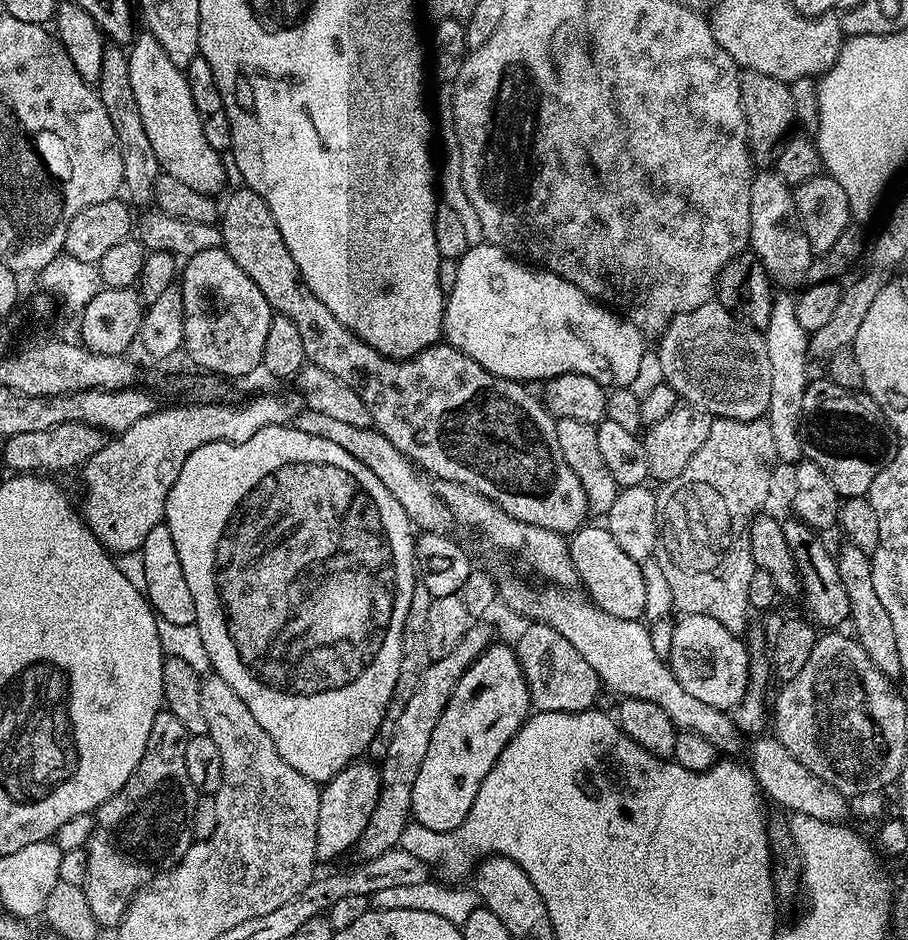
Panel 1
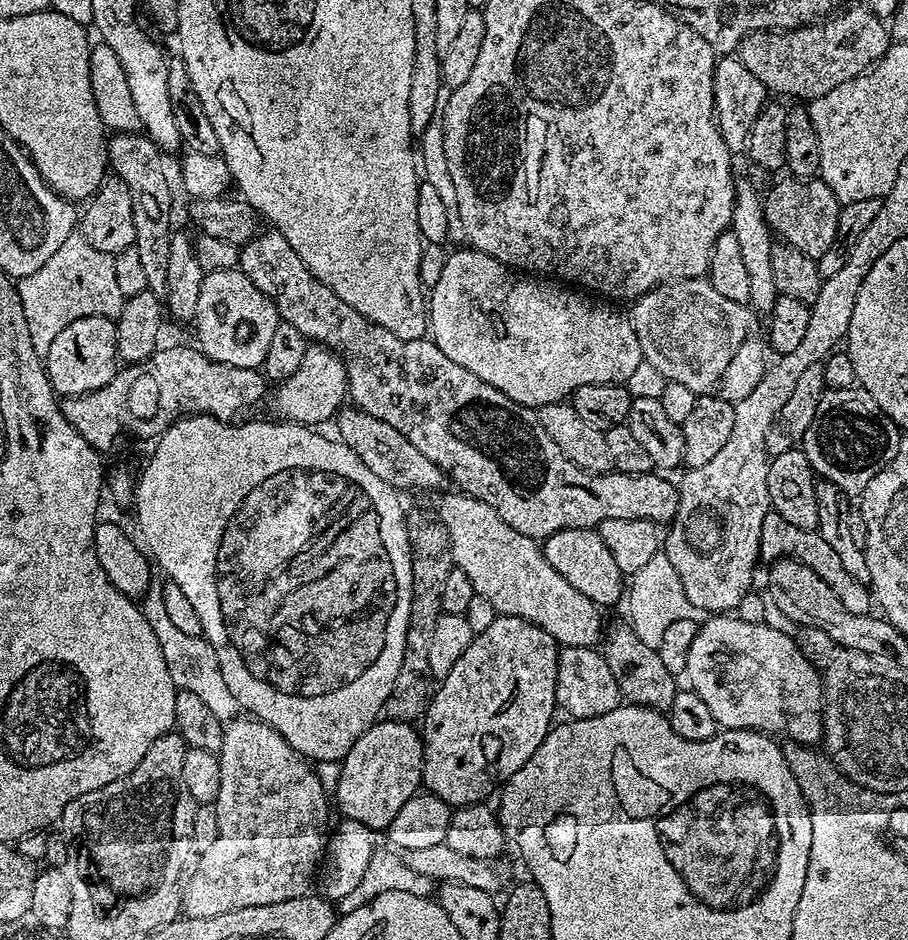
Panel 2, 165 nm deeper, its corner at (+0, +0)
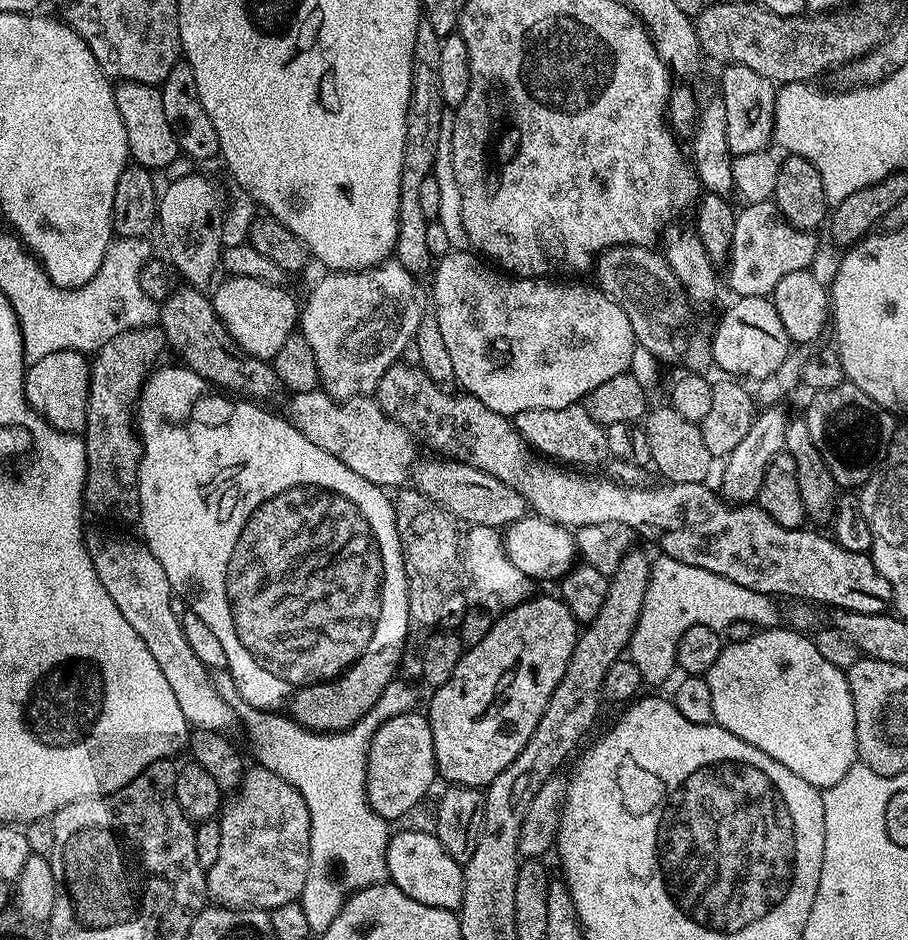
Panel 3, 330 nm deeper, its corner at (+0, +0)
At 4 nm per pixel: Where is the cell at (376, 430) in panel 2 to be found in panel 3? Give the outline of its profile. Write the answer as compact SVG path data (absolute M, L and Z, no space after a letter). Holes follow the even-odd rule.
M460 458L442 459L444 460L430 461L425 468L417 467L414 472L414 487L426 498L441 504L457 520L468 526L477 524L500 530L529 515L527 498L518 490L506 486L506 482L494 478L494 474L486 474Z

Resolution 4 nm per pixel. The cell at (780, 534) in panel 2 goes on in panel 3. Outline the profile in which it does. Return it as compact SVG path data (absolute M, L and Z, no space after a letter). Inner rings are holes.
M404 363L392 364L390 370L382 374L376 387L374 399L385 414L394 418L394 422L398 422L406 431L412 433L413 437L440 444L441 450L444 451L442 453L467 458L478 470L494 474L494 478L521 492L535 515L553 520L556 524L563 524L572 530L590 526L594 522L622 522L630 526L637 537L645 536L646 539L652 540L656 536L657 542L660 543L659 551L663 555L730 578L730 582L738 582L738 586L746 586L746 590L765 594L777 592L780 596L793 596L792 600L796 602L829 604L832 610L861 612L867 616L889 611L892 604L892 587L890 582L886 582L886 578L882 578L882 574L878 574L869 553L846 550L838 546L831 535L819 536L816 532L807 532L807 527L804 526L778 526L778 522L774 522L774 518L770 518L770 514L763 512L755 503L729 506L713 489L713 493L708 489L707 483L667 483L662 485L662 488L652 489L611 479L594 480L590 477L592 475L583 471L565 470L563 467L549 466L547 463L528 468L530 449L509 417L490 410L473 396L459 394L460 396L452 397L448 390L435 384L415 363Z

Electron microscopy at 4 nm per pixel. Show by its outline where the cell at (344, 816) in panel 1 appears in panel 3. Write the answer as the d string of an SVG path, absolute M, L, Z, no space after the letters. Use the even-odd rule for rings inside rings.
M409 710L378 726L368 751L366 766L366 794L370 806L379 816L395 822L420 804L420 799L438 780L434 734L430 730L427 715L420 710Z

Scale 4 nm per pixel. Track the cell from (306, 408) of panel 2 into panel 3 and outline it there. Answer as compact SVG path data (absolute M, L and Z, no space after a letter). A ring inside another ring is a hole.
M385 262L375 268L357 268L355 272L329 271L312 288L308 301L303 301L298 312L298 328L310 342L314 358L318 362L319 387L338 401L352 399L353 396L367 396L375 393L378 382L392 364L401 359L404 351L409 351L418 326L426 315L424 292L417 279L400 264Z

